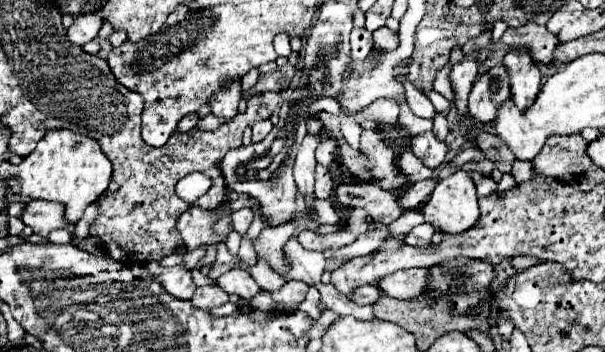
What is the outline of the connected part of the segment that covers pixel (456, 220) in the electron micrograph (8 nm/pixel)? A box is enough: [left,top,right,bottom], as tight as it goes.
[422,170,480,234]

